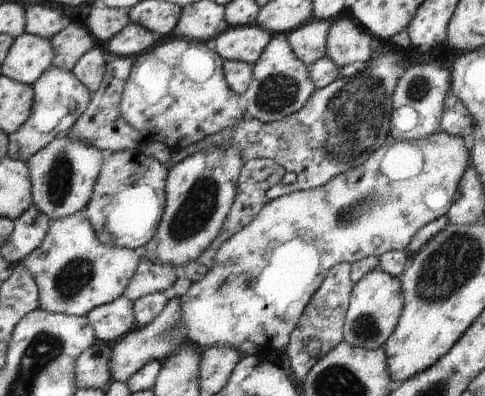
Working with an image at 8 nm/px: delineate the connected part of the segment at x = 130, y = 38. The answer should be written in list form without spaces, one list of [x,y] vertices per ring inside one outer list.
[[[128,24],[111,40],[103,45],[106,52],[111,52],[118,57],[139,56],[146,50],[152,49],[158,36],[138,24]]]

